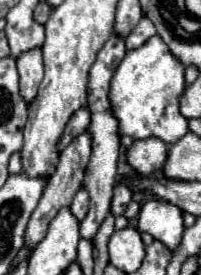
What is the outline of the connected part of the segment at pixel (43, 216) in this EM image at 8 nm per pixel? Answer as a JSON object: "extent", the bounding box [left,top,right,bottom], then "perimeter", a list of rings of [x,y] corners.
{"extent":[25,130,91,248],"perimeter":[[[89,130],[79,134],[77,138],[73,138],[73,142],[59,154],[55,172],[49,176],[45,194],[41,196],[41,202],[39,202],[37,210],[33,212],[33,218],[29,220],[29,226],[27,226],[27,232],[25,232],[25,242],[33,242],[33,248],[45,236],[45,230],[47,230],[49,222],[53,220],[53,214],[57,214],[57,210],[61,206],[69,206],[71,200],[73,200],[73,194],[81,188],[81,174],[85,174],[85,166],[89,162],[89,156],[91,156],[91,134],[89,134]]]}

